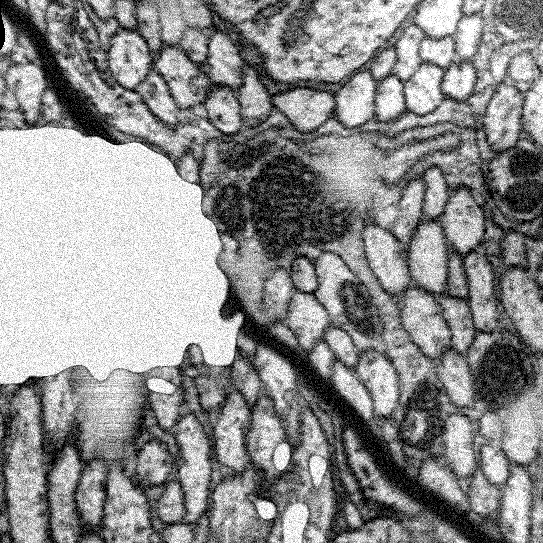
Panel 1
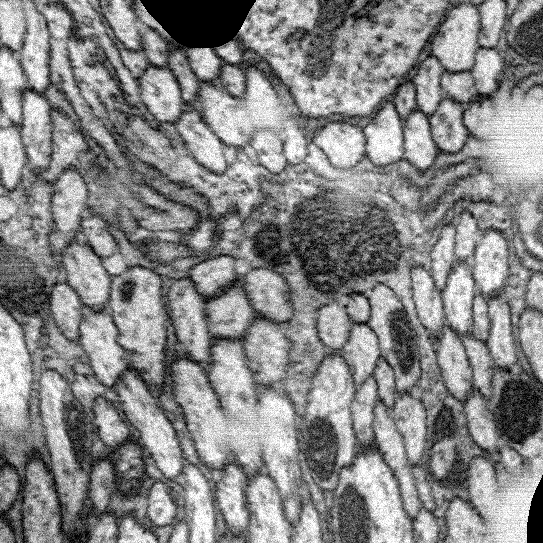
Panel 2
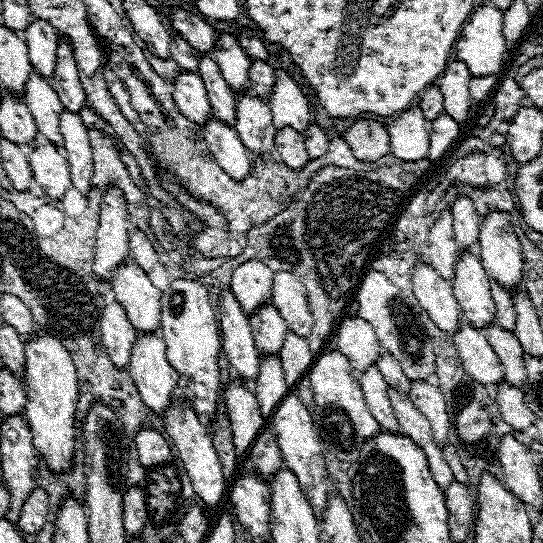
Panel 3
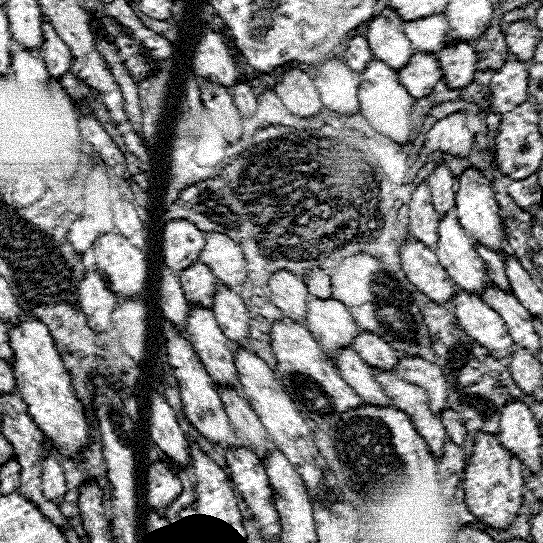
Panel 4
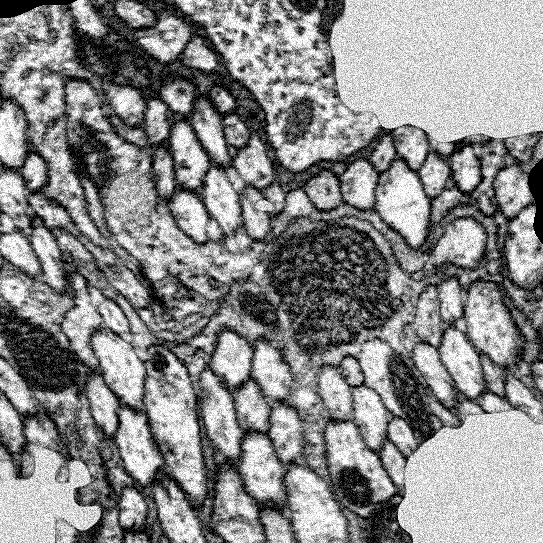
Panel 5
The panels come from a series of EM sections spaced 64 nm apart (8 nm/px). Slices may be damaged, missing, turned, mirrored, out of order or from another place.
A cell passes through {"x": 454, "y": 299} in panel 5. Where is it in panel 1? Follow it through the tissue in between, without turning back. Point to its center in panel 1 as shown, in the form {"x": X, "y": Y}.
{"x": 438, "y": 194}

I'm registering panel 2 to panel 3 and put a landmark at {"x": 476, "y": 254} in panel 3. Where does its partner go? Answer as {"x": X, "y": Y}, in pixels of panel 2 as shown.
{"x": 469, "y": 278}

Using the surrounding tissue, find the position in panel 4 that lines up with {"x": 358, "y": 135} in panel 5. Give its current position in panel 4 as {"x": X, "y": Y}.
{"x": 326, "y": 42}

